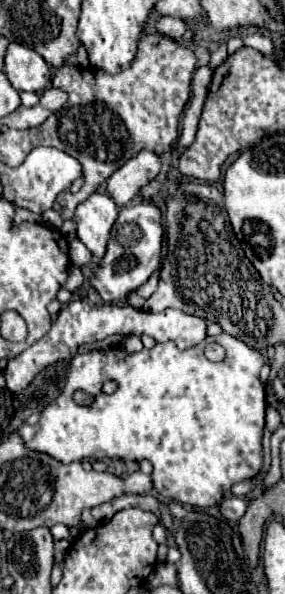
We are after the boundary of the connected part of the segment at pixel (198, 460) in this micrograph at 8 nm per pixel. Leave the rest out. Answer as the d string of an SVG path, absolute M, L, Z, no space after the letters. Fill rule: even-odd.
M220 333L212 337L212 341L226 349L226 359L220 363L212 363L204 357L206 343L198 343L184 351L180 351L174 341L166 341L138 353L128 353L122 345L78 353L70 363L64 393L42 411L40 421L30 431L30 439L20 429L26 447L48 453L62 463L104 457L138 463L146 459L154 465L154 489L162 499L172 499L192 507L212 507L220 503L234 483L252 479L262 469L266 391L260 381L260 369L266 361L260 351L244 345L244 341L230 333ZM106 381L118 383L114 393L102 391ZM74 391L86 391L92 395L92 403L76 403L72 399Z

